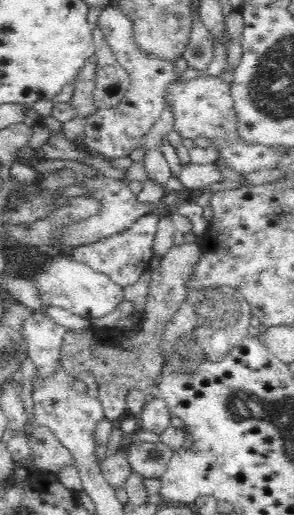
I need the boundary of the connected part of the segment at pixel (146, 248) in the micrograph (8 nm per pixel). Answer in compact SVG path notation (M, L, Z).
M157 213L141 216L122 232L86 246L76 247L72 252L73 260L86 264L95 272L107 275L118 287L131 288L150 266L159 217L160 214Z

